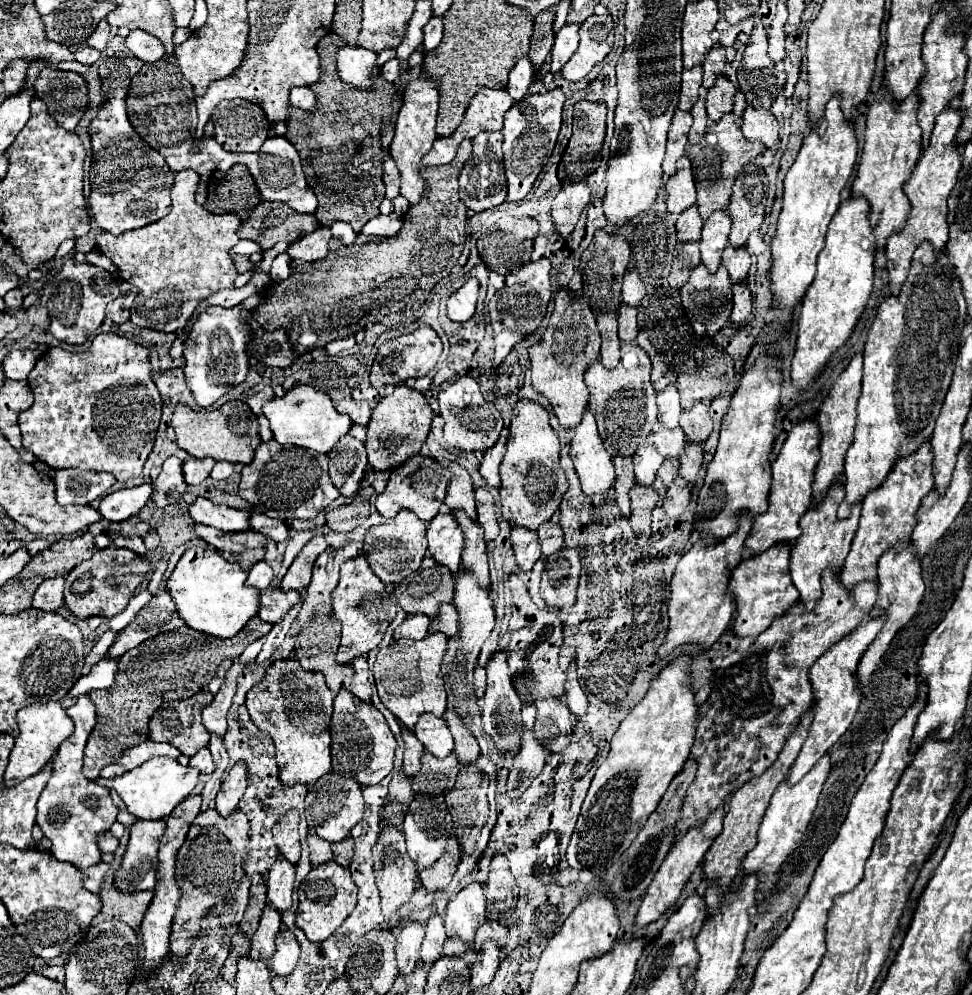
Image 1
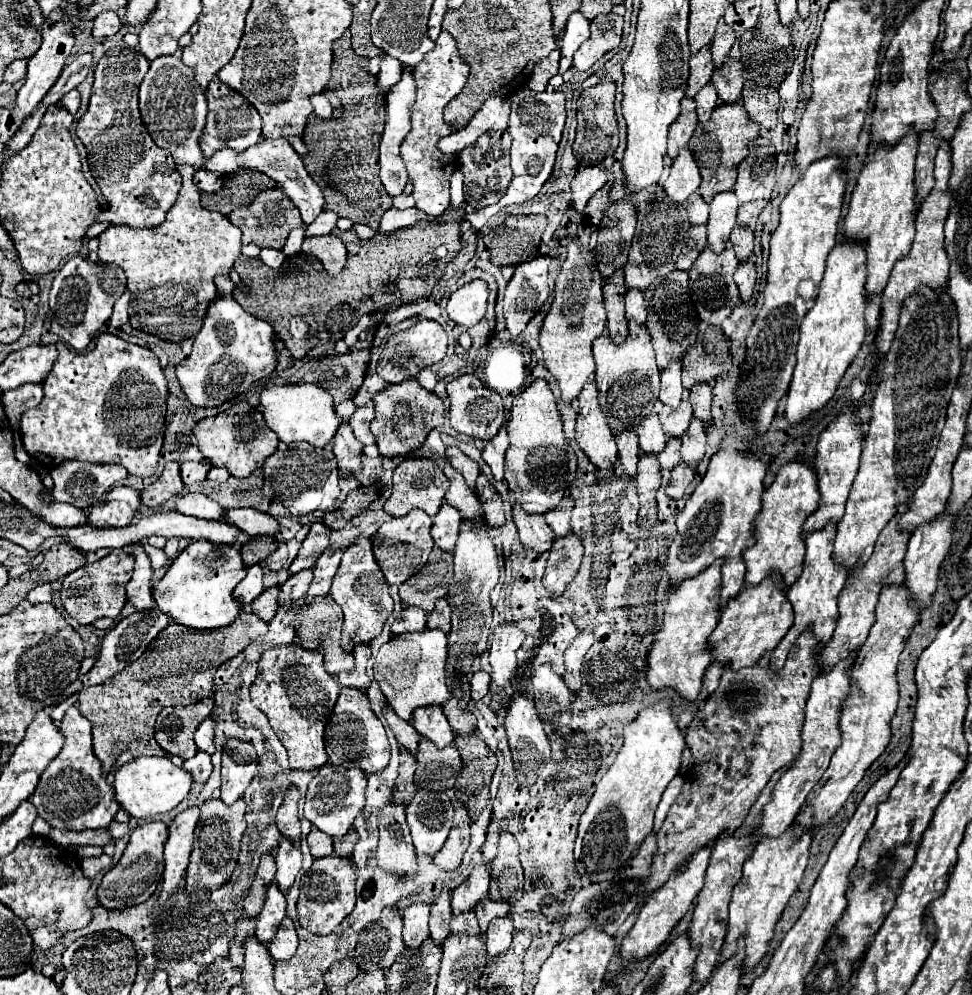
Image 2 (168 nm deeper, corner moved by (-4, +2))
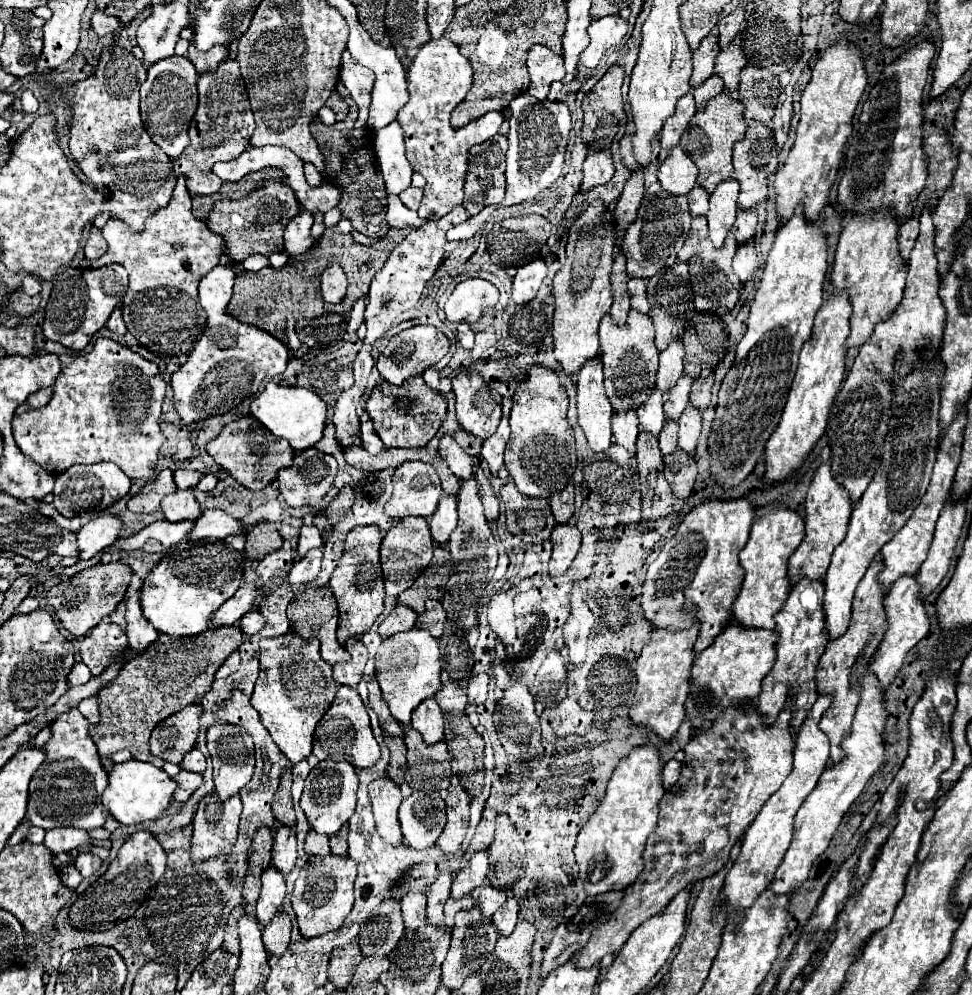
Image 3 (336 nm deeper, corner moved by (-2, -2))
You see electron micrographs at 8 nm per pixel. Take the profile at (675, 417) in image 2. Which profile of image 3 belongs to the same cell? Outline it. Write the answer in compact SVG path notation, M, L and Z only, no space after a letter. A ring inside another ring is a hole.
M683 374L679 378L679 382L675 384L675 390L671 390L671 394L663 396L663 410L665 416L671 420L679 420L679 416L683 414L683 410L689 404L689 392L691 392L691 378L687 374Z

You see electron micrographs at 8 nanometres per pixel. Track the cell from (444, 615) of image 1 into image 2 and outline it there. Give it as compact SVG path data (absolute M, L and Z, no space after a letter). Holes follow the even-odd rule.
M437 600L435 610L427 614L427 628L441 628L443 632L451 630L451 606L447 600Z

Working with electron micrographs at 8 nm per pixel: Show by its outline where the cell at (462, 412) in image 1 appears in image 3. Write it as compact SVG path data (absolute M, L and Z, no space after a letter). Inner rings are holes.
M461 372L453 378L459 426L477 436L489 438L501 420L501 396L491 390L477 372Z

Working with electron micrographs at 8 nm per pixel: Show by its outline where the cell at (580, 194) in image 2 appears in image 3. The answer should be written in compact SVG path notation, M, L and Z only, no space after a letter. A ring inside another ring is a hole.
M609 150L589 154L587 160L583 162L581 190L587 192L595 186L601 186L601 184L609 182L613 178L613 172L615 172L615 166L613 166L613 158L611 158Z

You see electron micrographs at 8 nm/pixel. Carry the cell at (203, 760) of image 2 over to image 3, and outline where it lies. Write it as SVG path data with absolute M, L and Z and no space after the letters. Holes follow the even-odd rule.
M181 770L181 772L175 776L175 782L179 784L179 788L175 790L175 800L185 802L185 800L189 800L189 796L201 786L203 774L201 774L201 772L191 772L191 770Z

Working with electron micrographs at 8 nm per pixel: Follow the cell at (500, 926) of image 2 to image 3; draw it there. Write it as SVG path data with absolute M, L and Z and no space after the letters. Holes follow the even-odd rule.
M513 898L495 912L493 924L501 936L509 936L513 932L513 926L517 924L517 912L519 912L519 906L517 906L517 900Z

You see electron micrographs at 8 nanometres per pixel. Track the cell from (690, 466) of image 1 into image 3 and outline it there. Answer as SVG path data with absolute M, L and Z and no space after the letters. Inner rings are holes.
M687 406L687 410L679 418L679 448L693 456L699 434L701 434L701 412L693 406Z

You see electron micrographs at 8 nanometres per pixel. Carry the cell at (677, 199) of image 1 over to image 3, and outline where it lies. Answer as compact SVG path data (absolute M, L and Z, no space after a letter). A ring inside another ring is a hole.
M675 146L675 150L669 152L669 156L661 162L657 170L657 178L669 194L675 196L687 196L697 180L697 166L691 162L691 158Z

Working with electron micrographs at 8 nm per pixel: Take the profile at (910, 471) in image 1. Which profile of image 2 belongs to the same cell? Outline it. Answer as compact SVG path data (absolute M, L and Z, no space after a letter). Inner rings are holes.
M901 504L899 514L885 526L885 530L881 530L881 534L875 542L875 550L873 550L871 558L867 560L867 564L857 568L857 572L849 574L847 584L845 584L841 596L839 596L837 628L835 628L833 638L829 640L829 644L825 648L825 670L829 670L829 666L835 666L837 662L841 662L841 658L849 658L849 654L853 654L853 650L859 650L865 644L867 634L869 634L869 630L875 622L875 604L879 600L881 588L905 582L903 556L905 556L905 550L907 550L909 534L897 530L899 518L905 510L907 510L907 504Z

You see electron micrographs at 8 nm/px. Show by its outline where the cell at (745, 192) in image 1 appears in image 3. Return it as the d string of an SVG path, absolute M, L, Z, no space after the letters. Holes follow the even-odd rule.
M751 122L747 128L747 134L741 142L733 148L733 178L739 182L739 208L749 210L755 208L759 202L765 202L769 198L769 176L777 172L777 144L773 138L773 132L761 124Z

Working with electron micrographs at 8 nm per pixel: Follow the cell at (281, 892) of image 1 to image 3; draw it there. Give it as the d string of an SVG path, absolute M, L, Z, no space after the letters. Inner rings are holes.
M277 826L275 828L275 838L273 838L273 866L283 874L291 874L295 868L297 860L297 840L295 840L295 830L287 826Z

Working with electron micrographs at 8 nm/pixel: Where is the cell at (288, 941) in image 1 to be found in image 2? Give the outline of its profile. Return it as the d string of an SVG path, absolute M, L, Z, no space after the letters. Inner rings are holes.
M285 916L273 942L269 942L269 954L273 956L273 960L287 960L295 954L295 950L297 950L295 924L289 916Z

